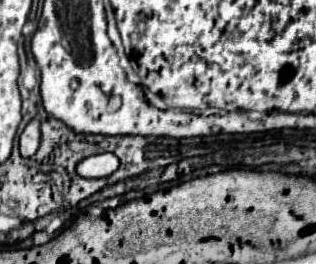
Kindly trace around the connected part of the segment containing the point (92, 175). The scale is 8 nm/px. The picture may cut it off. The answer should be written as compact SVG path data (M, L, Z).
M99 153L99 155L91 155L87 159L83 159L77 165L77 173L85 179L101 179L101 177L109 177L111 173L115 173L119 169L119 159L115 153Z

